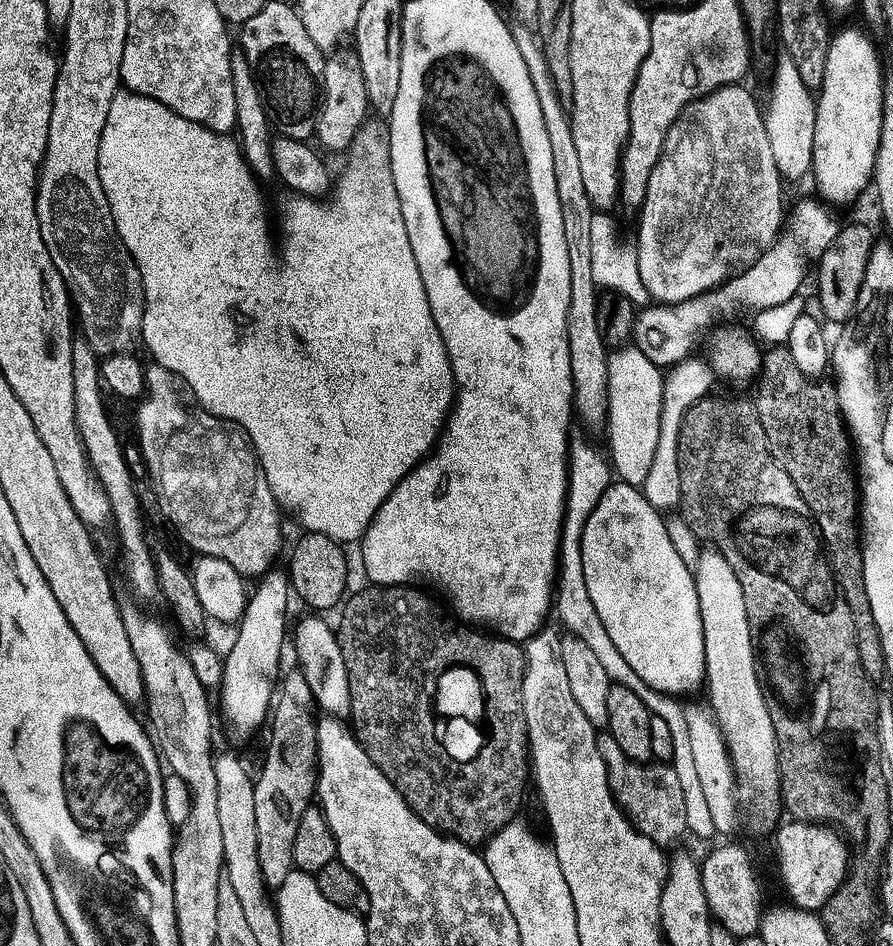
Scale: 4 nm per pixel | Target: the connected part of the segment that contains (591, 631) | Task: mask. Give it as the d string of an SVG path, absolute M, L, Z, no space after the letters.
M584 440L571 441L568 465L568 509L564 515L564 536L560 539L558 591L554 598L558 603L558 612L560 608L560 616L568 627L567 631L571 635L582 638L582 642L586 642L586 646L594 650L613 685L634 690L634 694L638 694L638 698L642 698L648 705L653 717L659 723L661 720L668 727L668 732L672 735L672 748L676 751L674 767L676 770L690 772L690 768L694 766L694 759L693 751L690 750L690 731L687 726L685 705L679 699L665 696L664 693L649 688L646 682L642 682L642 678L638 678L634 670L630 670L630 662L626 662L626 658L618 654L618 646L614 646L610 634L606 634L606 626L602 626L602 618L598 618L598 610L594 610L594 602L590 602L590 590L586 590L586 570L582 570L582 538L590 514L594 514L598 502L604 497L604 491L613 480L614 472L605 453L603 456L594 445L587 444Z

